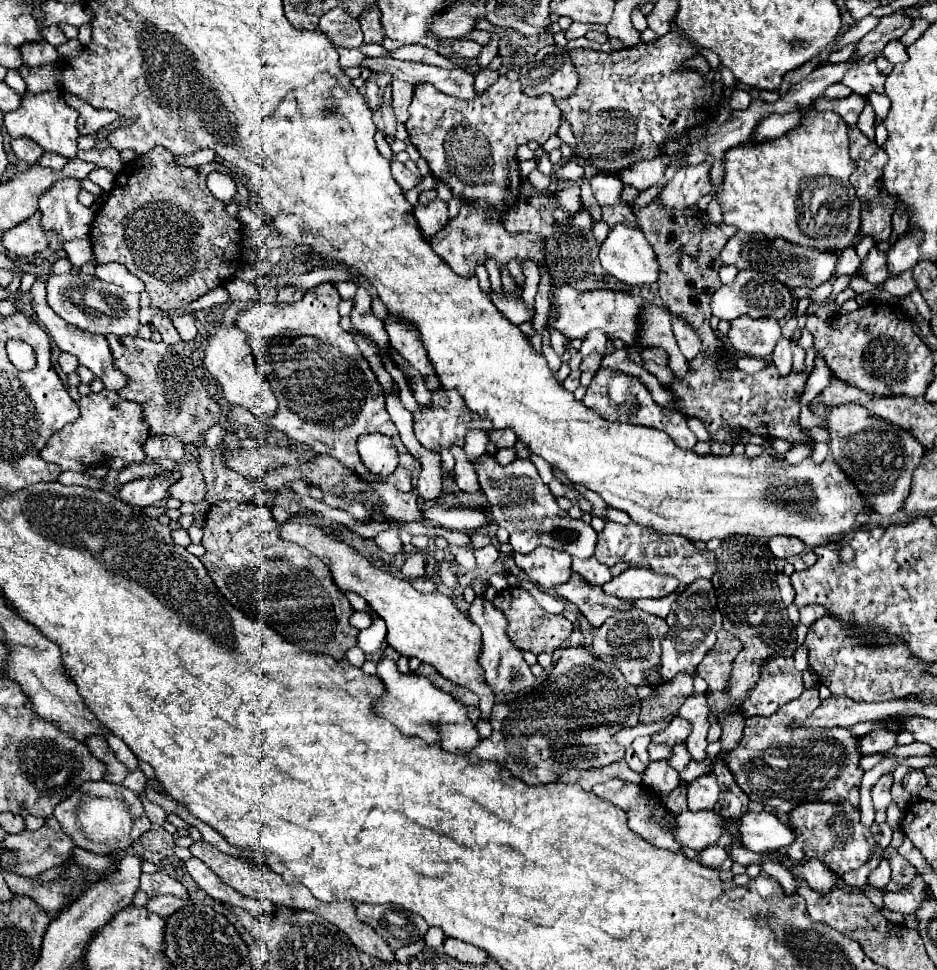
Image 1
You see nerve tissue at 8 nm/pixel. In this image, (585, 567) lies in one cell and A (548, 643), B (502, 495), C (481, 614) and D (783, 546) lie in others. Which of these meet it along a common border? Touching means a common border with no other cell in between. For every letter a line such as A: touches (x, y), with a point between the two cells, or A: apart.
A: apart
B: touches (583, 558)
C: apart
D: apart

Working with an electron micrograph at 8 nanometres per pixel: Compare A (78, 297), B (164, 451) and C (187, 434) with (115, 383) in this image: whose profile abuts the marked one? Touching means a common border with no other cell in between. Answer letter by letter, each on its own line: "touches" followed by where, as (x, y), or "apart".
A: touches (67, 321)
B: apart
C: touches (113, 364)

